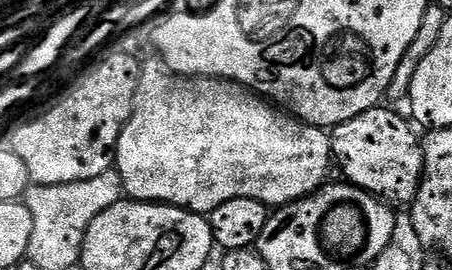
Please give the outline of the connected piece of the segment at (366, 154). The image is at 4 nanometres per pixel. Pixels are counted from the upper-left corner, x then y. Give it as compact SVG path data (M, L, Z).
M380 104L371 110L361 112L361 116L353 116L353 120L345 120L340 126L334 127L330 131L331 153L334 165L337 170L339 166L340 172L344 174L340 175L350 185L368 190L370 194L382 198L392 207L407 208L415 201L419 191L419 181L423 179L423 144L420 135L415 135L416 127L406 117L403 119L401 115L394 114L385 107L386 105Z

